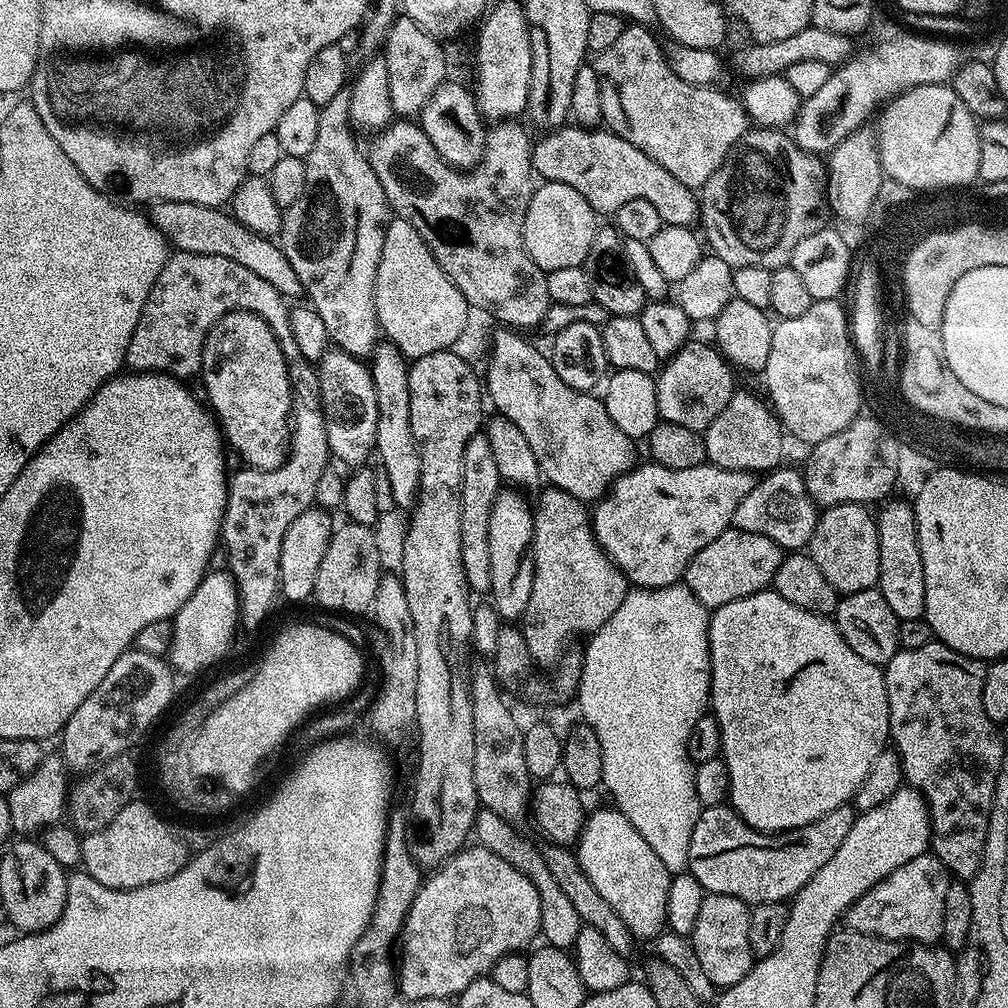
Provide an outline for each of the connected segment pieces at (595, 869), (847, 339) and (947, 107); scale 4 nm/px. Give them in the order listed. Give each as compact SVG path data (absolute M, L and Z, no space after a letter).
M609 806L609 808L600 808L596 813L589 815L584 822L584 828L580 832L580 838L574 848L576 857L580 860L582 870L594 882L594 887L610 906L614 906L614 914L626 922L626 926L632 931L633 937L649 936L655 938L660 935L665 927L667 918L667 892L670 890L673 877L670 875L668 867L650 850L650 842L634 830L630 818L622 814L619 808Z
M839 299L818 300L806 314L780 320L773 327L770 358L762 373L771 405L787 435L797 436L807 446L830 438L862 412L862 380L854 363L850 316L840 303Z
M948 84L909 88L895 97L879 116L880 167L889 181L916 190L921 185L954 184L956 181L971 185L977 179L978 120Z

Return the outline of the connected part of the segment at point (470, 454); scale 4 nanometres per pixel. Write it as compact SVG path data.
M477 434L466 442L466 454L462 458L462 486L460 487L460 517L462 518L462 566L464 577L469 589L473 593L487 593L490 589L490 542L488 531L490 530L490 510L496 500L497 492L501 491L502 481L498 474L498 466L494 466L494 454L488 445L488 438L483 434Z

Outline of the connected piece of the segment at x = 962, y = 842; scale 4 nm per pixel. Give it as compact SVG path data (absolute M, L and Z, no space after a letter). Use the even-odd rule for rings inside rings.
M933 642L917 648L900 648L894 654L894 658L890 658L882 668L886 682L886 694L888 695L888 730L891 743L894 745L894 751L900 756L900 765L904 771L905 781L917 792L920 792L928 804L928 817L932 823L931 851L941 860L949 873L956 878L971 878L980 869L988 837L988 820L992 816L992 799L996 797L996 777L999 776L1002 762L1006 759L1004 740L1000 737L1001 729L993 720L986 718L986 710L982 710L982 682L984 681L985 667L986 664L983 660L975 660L966 654L958 654L950 646Z

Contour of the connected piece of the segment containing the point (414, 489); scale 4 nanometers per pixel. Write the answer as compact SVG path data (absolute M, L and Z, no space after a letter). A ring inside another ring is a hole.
M386 340L377 343L370 356L369 372L374 382L375 401L378 402L378 422L375 423L375 453L380 458L379 467L390 478L390 494L394 494L396 508L411 509L420 489L420 451L410 428L409 363L407 357Z

